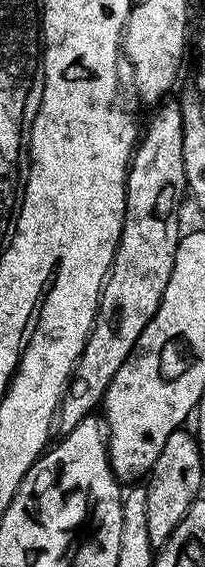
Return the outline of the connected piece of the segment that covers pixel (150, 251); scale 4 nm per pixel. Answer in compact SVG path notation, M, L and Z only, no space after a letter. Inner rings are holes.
M166 98L153 109L150 121L144 124L144 131L130 157L130 167L126 174L126 209L124 210L124 226L120 234L118 249L114 260L110 263L110 274L102 286L102 296L98 299L98 313L94 315L94 325L90 337L86 339L84 350L66 385L66 393L62 395L62 403L58 406L56 428L59 433L71 432L84 418L95 415L96 409L106 396L108 386L112 386L112 378L116 378L116 370L124 366L128 354L136 346L136 338L144 334L144 326L152 322L160 302L164 298L164 290L168 290L168 278L172 278L172 266L176 258L178 241L184 235L182 228L182 199L188 196L186 175L184 174L184 118L182 106L177 99Z

